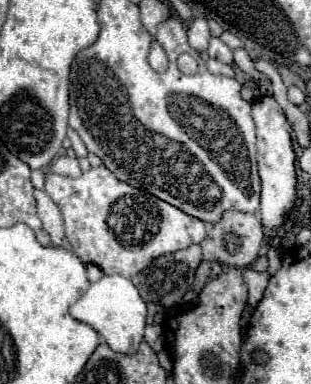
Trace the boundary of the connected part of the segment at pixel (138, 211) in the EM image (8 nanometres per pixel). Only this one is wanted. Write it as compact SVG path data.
M105 166L91 168L79 178L47 174L45 192L61 206L67 242L85 262L97 264L105 274L131 278L153 258L187 248L205 238L205 222L191 218L183 210L143 192L127 182L119 182Z

